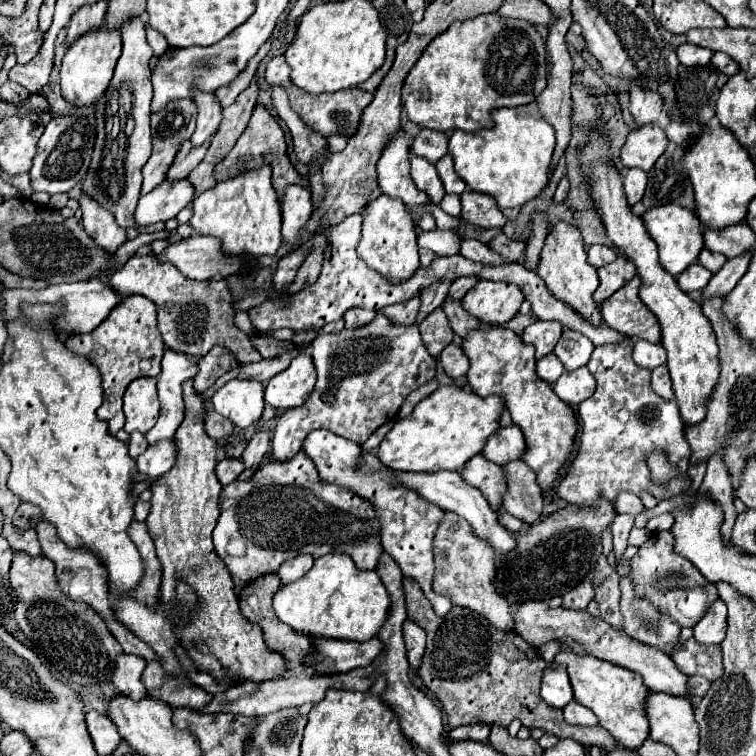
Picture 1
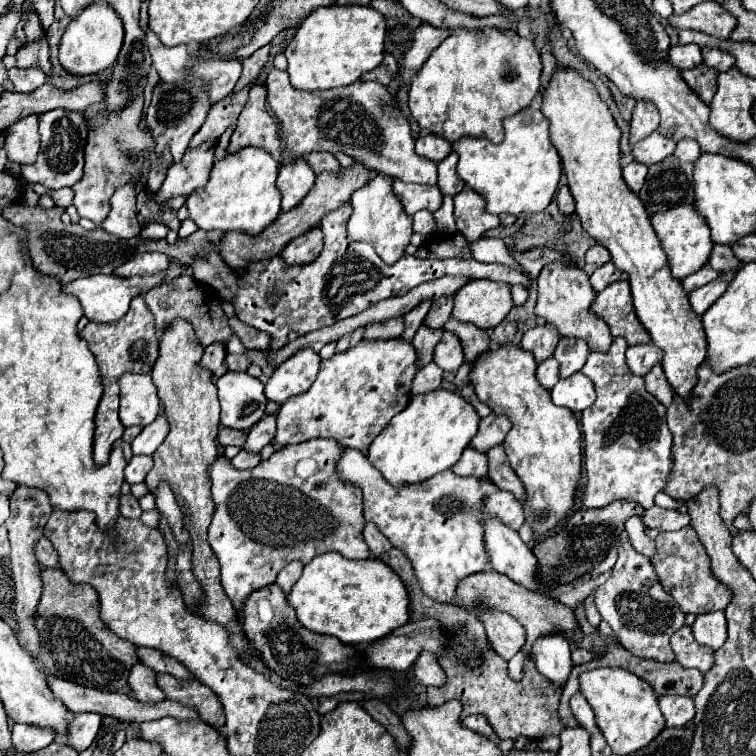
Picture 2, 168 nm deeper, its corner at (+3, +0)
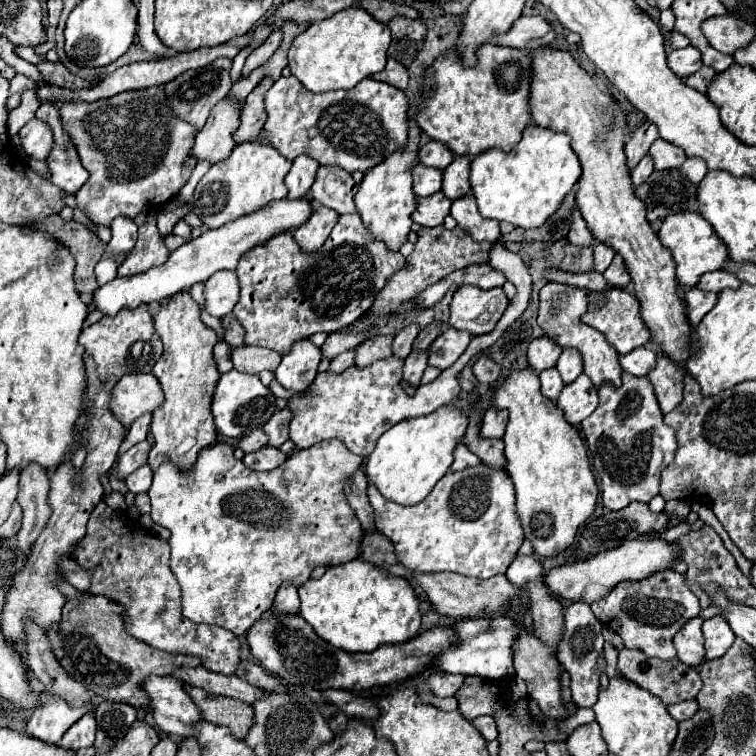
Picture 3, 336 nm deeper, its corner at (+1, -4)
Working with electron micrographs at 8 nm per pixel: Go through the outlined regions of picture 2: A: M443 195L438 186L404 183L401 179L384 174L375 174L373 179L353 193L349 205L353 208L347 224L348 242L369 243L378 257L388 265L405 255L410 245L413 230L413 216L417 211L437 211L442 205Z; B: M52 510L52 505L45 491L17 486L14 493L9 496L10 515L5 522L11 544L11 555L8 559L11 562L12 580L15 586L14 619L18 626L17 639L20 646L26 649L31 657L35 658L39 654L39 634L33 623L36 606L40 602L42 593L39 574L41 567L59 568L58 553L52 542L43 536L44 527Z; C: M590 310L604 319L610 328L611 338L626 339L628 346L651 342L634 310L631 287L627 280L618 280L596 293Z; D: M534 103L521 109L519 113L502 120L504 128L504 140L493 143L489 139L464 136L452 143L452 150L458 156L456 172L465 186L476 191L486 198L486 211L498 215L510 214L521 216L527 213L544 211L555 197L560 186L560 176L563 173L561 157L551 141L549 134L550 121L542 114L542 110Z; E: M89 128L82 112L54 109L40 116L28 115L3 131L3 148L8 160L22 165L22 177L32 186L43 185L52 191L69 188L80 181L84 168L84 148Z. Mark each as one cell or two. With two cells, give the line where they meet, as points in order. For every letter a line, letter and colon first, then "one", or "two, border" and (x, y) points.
A: two, border (393, 178), (391, 182), (393, 192), (399, 198), (404, 210), (412, 216)
B: two, border (42, 536), (33, 544), (34, 556), (41, 566)
C: one
D: one
E: two, border (39, 116), (38, 134), (40, 136), (40, 145), (35, 160), (22, 166)

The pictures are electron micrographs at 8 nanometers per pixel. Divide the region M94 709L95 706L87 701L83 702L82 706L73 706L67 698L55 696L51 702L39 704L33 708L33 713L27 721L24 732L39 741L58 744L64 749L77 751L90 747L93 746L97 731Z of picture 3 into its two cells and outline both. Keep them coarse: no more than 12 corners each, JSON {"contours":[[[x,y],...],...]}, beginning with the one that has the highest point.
{"contours":[[[67,698],[33,708],[24,732],[58,744],[78,719],[94,709]],[[87,713],[64,733],[58,746],[93,746],[97,721]]]}

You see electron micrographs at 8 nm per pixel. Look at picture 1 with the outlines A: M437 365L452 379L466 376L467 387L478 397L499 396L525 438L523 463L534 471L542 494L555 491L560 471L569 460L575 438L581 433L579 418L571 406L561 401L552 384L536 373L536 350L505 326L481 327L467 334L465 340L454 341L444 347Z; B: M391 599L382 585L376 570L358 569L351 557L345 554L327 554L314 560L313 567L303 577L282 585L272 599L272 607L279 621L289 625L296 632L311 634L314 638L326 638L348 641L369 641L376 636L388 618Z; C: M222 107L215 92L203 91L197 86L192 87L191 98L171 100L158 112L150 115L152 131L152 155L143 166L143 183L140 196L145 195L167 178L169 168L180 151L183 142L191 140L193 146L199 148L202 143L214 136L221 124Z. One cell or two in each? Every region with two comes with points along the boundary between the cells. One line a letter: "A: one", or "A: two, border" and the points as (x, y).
A: two, border (460, 341), (460, 347), (469, 362), (466, 375)
B: one
C: two, border (191, 97), (197, 108), (197, 116), (195, 128), (189, 137), (190, 139)

